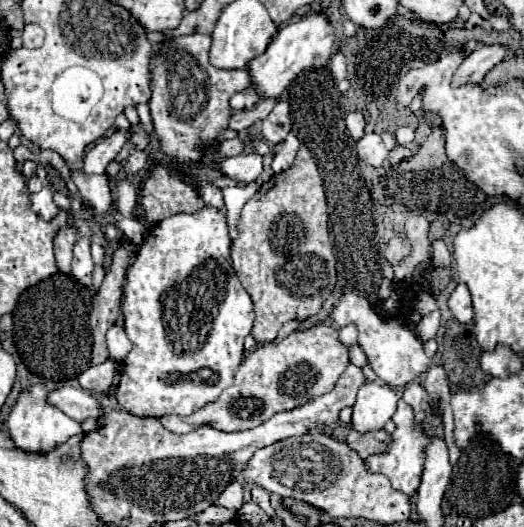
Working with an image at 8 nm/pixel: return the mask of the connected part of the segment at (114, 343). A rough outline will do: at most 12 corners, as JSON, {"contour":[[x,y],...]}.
{"contour":[[123,327],[107,331],[109,359],[121,363],[131,351]]}

